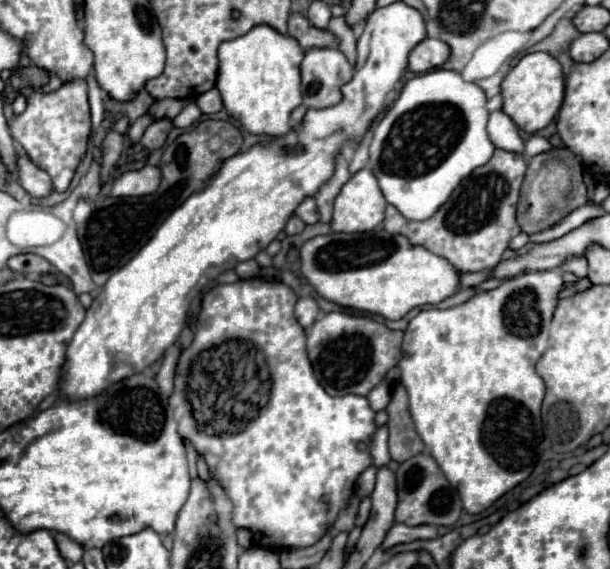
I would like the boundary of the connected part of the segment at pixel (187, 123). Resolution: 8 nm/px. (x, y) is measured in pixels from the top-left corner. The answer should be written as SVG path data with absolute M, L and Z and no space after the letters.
M189 103L189 105L173 119L173 125L179 127L179 129L187 129L187 127L191 127L199 117L201 117L199 107L197 107L195 103Z

